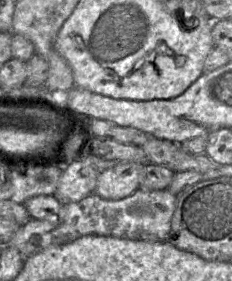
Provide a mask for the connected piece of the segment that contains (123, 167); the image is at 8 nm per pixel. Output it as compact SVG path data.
M121 162L100 172L95 193L107 200L121 200L141 186L141 173L145 165Z

